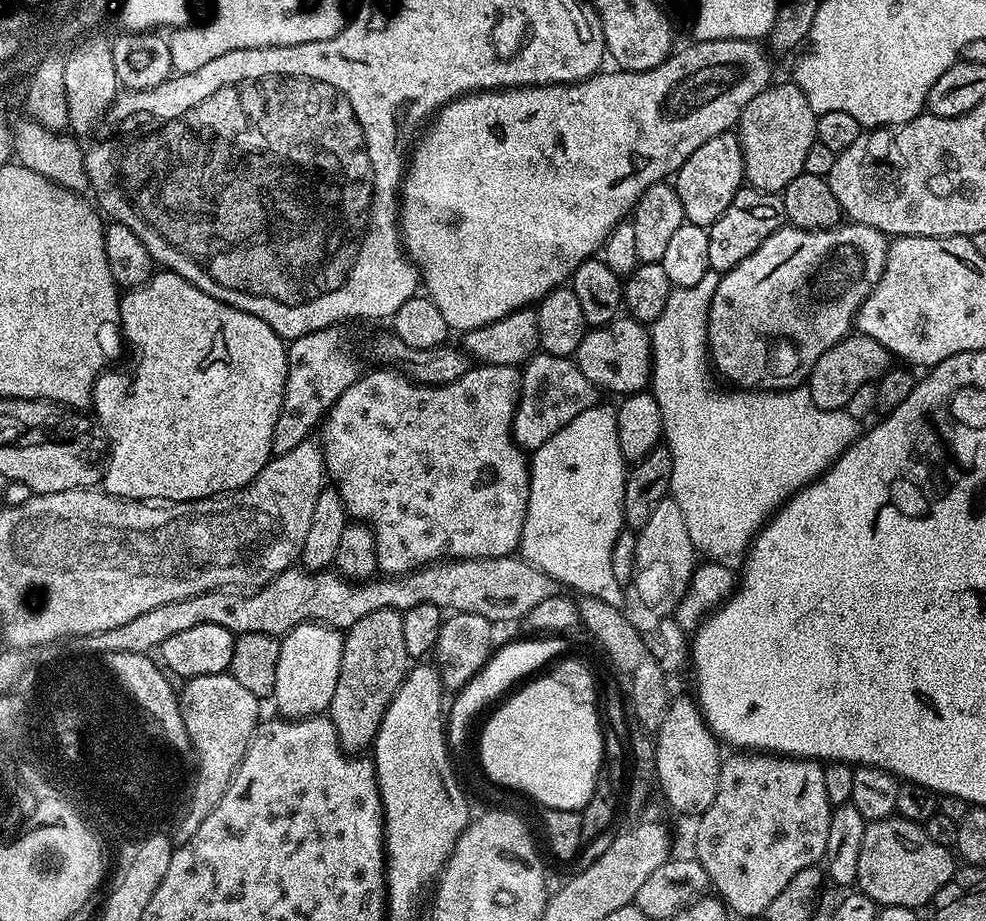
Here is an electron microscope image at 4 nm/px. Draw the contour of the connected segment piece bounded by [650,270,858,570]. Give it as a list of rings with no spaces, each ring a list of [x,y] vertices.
[[[709,270],[705,277],[699,279],[694,286],[677,288],[668,295],[666,310],[662,310],[662,314],[658,314],[658,318],[650,325],[650,335],[652,338],[652,379],[650,381],[650,391],[653,398],[658,402],[658,410],[662,410],[662,426],[664,427],[662,440],[670,450],[670,458],[672,459],[672,487],[670,489],[670,496],[676,500],[682,512],[683,521],[686,522],[687,533],[690,534],[690,542],[693,543],[695,551],[705,561],[720,563],[722,566],[736,570],[743,565],[744,557],[756,533],[768,523],[769,516],[785,500],[789,500],[795,492],[811,484],[816,477],[823,476],[832,467],[832,463],[848,449],[848,445],[853,444],[858,435],[858,429],[856,429],[858,428],[858,422],[846,410],[839,408],[822,410],[818,406],[814,406],[807,387],[804,386],[790,388],[787,392],[758,392],[755,390],[716,392],[715,386],[712,385],[714,376],[710,371],[710,357],[708,354],[708,304],[712,301],[712,295],[718,286],[720,277],[721,273]]]

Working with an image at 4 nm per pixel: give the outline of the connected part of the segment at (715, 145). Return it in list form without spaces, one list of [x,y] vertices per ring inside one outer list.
[[[729,130],[710,138],[710,142],[702,142],[690,158],[675,174],[674,187],[682,198],[682,210],[687,223],[696,224],[707,229],[730,206],[734,194],[738,194],[744,179],[744,155],[740,145],[740,137]]]

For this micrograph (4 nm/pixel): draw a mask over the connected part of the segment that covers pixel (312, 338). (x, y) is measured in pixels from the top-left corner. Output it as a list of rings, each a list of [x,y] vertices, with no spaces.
[[[333,326],[299,336],[287,345],[288,373],[278,422],[274,422],[272,451],[277,456],[294,450],[309,439],[312,427],[323,421],[327,411],[344,391],[362,375],[362,367],[352,353],[347,327]]]

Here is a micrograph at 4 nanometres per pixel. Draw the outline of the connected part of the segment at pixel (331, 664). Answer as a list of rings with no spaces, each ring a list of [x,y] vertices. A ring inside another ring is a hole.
[[[299,624],[298,627],[290,629],[285,632],[282,639],[280,640],[280,657],[278,658],[278,679],[274,682],[274,690],[271,694],[271,699],[276,700],[276,708],[281,717],[290,720],[303,720],[305,716],[318,716],[329,711],[331,706],[331,699],[334,696],[335,686],[338,684],[339,667],[342,663],[342,652],[343,652],[344,636],[341,635],[337,629],[328,628],[325,624]]]

